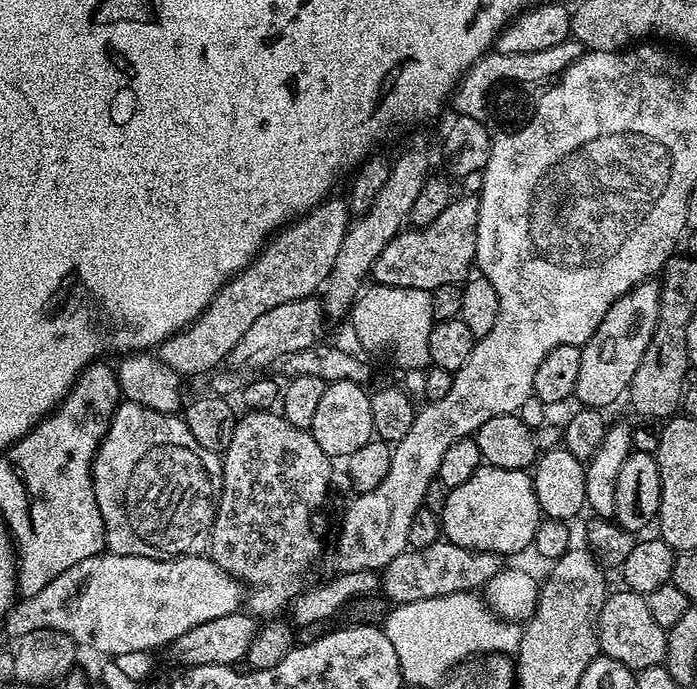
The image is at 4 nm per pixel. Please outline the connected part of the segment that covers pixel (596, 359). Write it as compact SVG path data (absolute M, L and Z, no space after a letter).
M656 278L634 286L606 310L606 318L602 318L598 330L594 330L592 337L580 348L582 366L578 370L574 396L577 401L580 399L583 407L608 410L619 396L627 393L634 370L638 370L638 362L642 362L642 354L646 354L646 346L650 346L650 338L654 338L659 313L660 282Z

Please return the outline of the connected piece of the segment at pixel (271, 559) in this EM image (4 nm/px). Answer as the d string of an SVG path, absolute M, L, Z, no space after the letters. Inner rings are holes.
M248 410L236 421L234 438L222 454L222 463L222 490L210 533L210 558L223 572L252 587L246 592L246 608L251 615L276 616L305 590L304 575L320 556L320 536L312 525L312 515L328 500L333 461L314 442L309 429L294 426L276 410Z

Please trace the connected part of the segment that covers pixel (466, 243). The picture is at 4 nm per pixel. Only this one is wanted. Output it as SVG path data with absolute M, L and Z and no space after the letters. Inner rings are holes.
M457 195L452 203L434 218L434 222L423 226L408 226L399 231L382 250L373 263L370 273L376 284L385 284L392 287L416 287L418 290L434 291L438 286L460 284L469 279L476 263L476 239L478 238L478 210L480 209L479 195Z

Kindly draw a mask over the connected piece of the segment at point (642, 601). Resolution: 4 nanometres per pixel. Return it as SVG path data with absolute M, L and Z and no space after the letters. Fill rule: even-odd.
M613 591L605 598L602 614L598 614L598 642L601 653L633 670L663 665L668 655L668 634L650 614L647 595L619 591Z

